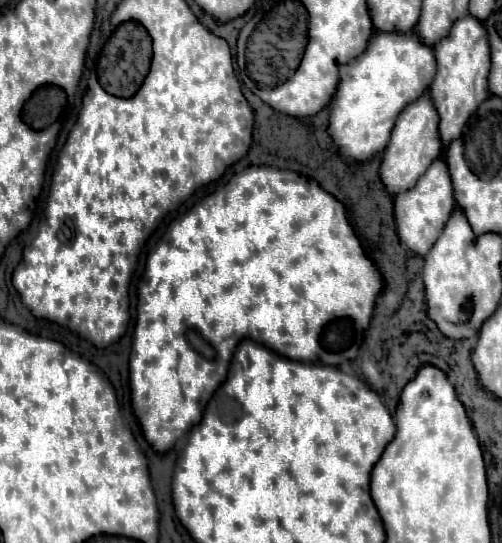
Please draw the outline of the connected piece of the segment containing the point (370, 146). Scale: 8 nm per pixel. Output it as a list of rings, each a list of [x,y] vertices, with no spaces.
[[[377,32],[359,58],[339,68],[339,76],[341,80],[329,116],[331,138],[339,144],[343,156],[369,160],[387,146],[399,112],[431,86],[435,54],[415,32]]]

